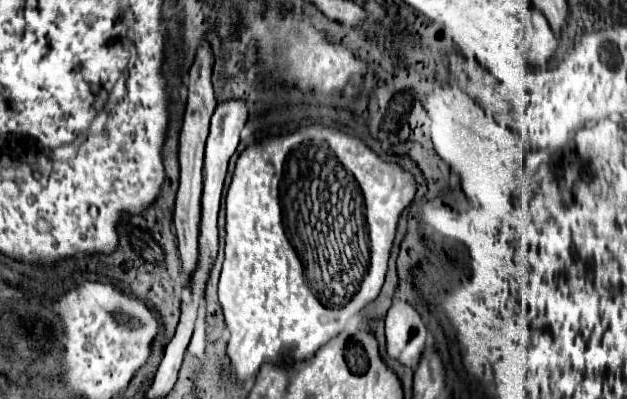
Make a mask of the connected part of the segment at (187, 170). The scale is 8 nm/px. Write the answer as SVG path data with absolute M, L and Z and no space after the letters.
M207 43L201 45L197 51L197 59L191 67L191 81L189 81L189 101L187 101L187 111L185 111L185 123L179 135L179 163L181 163L181 179L179 179L179 191L177 191L177 201L175 201L175 229L177 229L177 243L179 243L179 255L181 255L181 265L187 271L187 275L193 273L197 265L197 235L199 235L199 201L201 201L201 187L203 187L203 149L205 149L205 139L209 135L209 117L213 115L217 103L213 95L213 85L211 85L211 65L213 65L213 53Z

